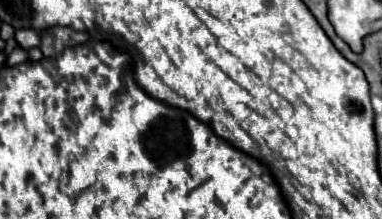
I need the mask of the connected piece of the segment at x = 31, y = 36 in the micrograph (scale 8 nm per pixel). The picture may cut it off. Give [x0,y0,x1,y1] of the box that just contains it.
[16,28,40,48]

